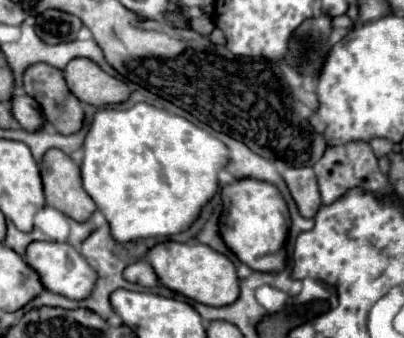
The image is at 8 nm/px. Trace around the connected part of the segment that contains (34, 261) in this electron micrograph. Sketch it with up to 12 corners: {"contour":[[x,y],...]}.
{"contour":[[32,242],[26,262],[46,290],[84,300],[96,272],[68,242]]}

